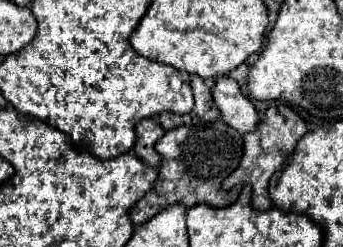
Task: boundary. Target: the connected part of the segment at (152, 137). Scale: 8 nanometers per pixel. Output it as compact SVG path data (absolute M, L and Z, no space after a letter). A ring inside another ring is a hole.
M146 118L146 120L140 120L136 124L134 154L138 154L138 158L144 160L146 164L150 164L152 168L156 168L158 162L160 162L160 156L154 150L154 144L162 134L164 134L164 130L158 124L158 120L154 120L154 118Z

